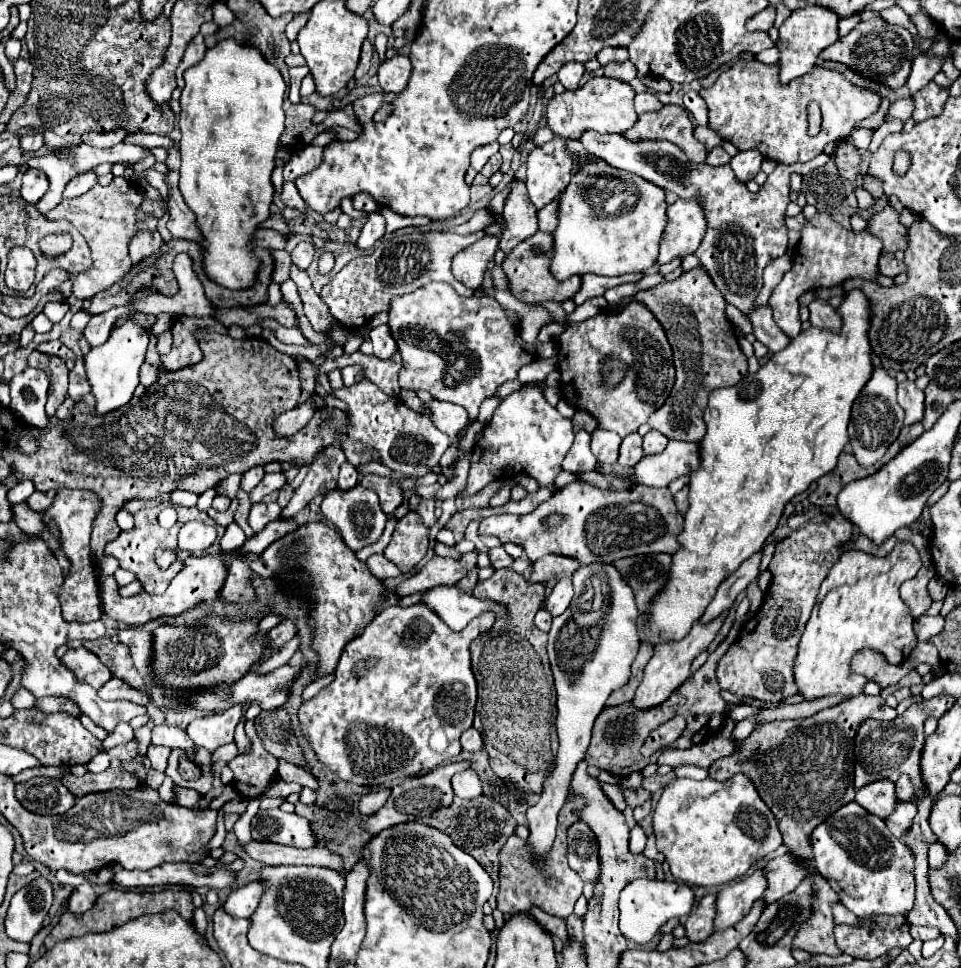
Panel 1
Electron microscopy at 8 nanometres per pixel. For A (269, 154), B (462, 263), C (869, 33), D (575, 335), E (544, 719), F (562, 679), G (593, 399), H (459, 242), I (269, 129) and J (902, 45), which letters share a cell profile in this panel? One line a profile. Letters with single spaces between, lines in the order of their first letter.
A I
B
C J
D G
E
F
H

